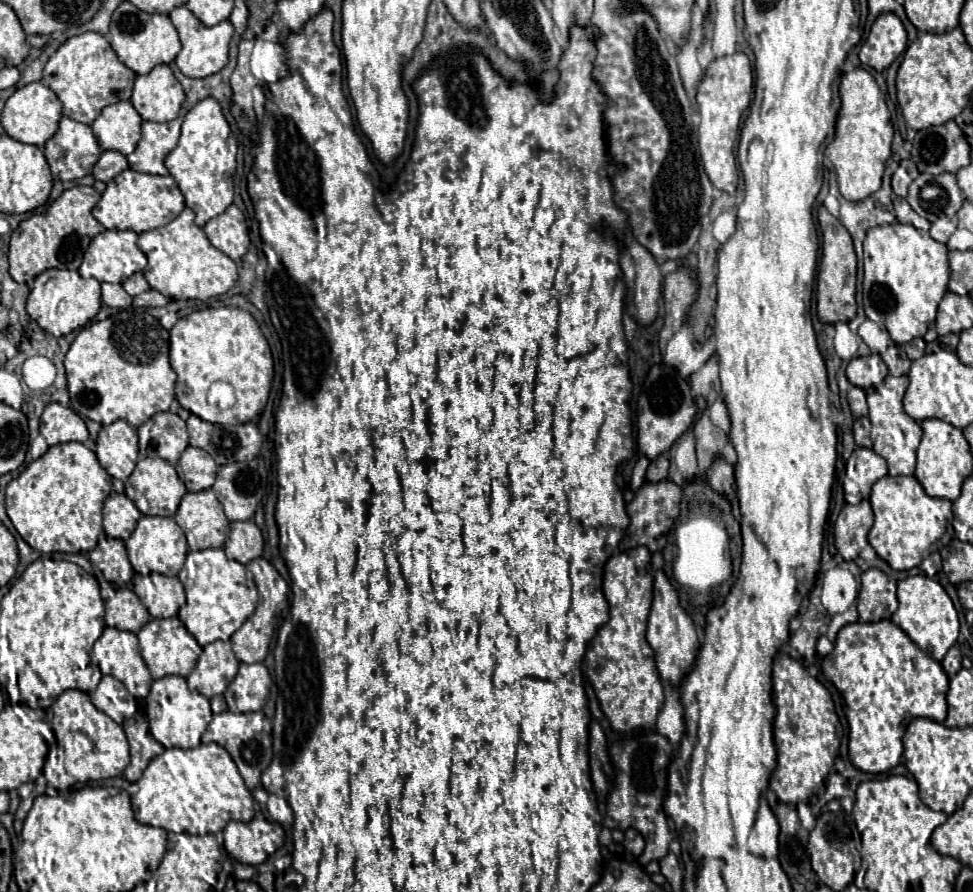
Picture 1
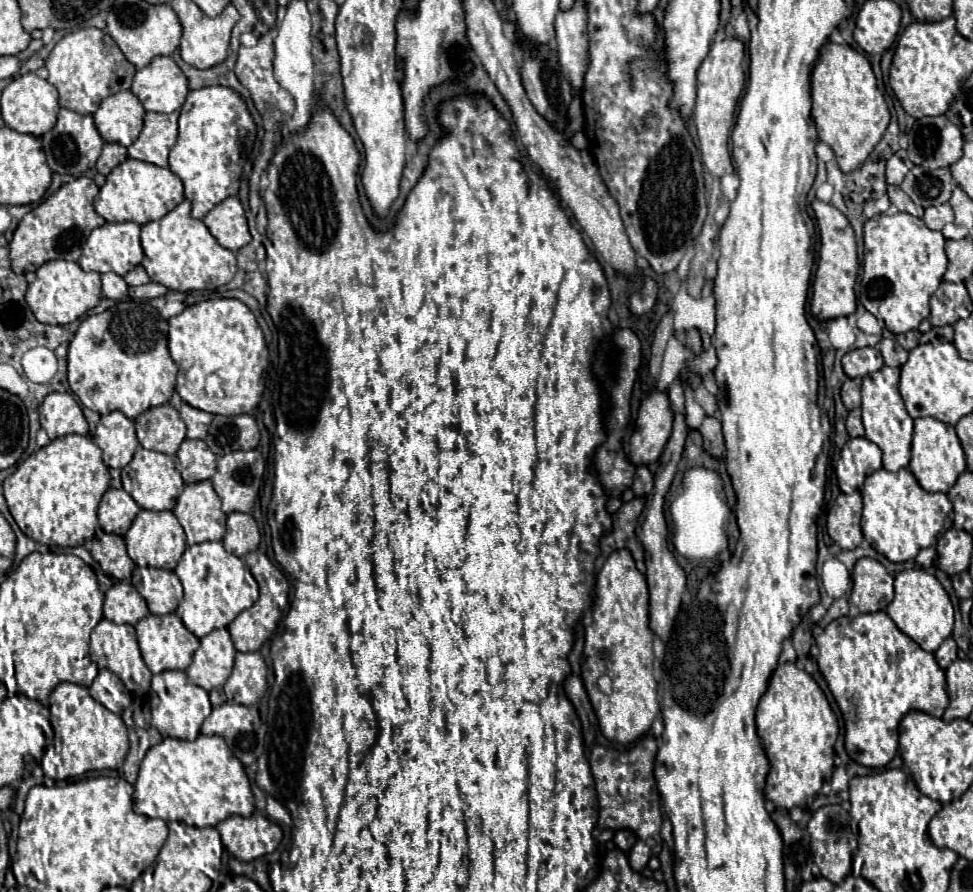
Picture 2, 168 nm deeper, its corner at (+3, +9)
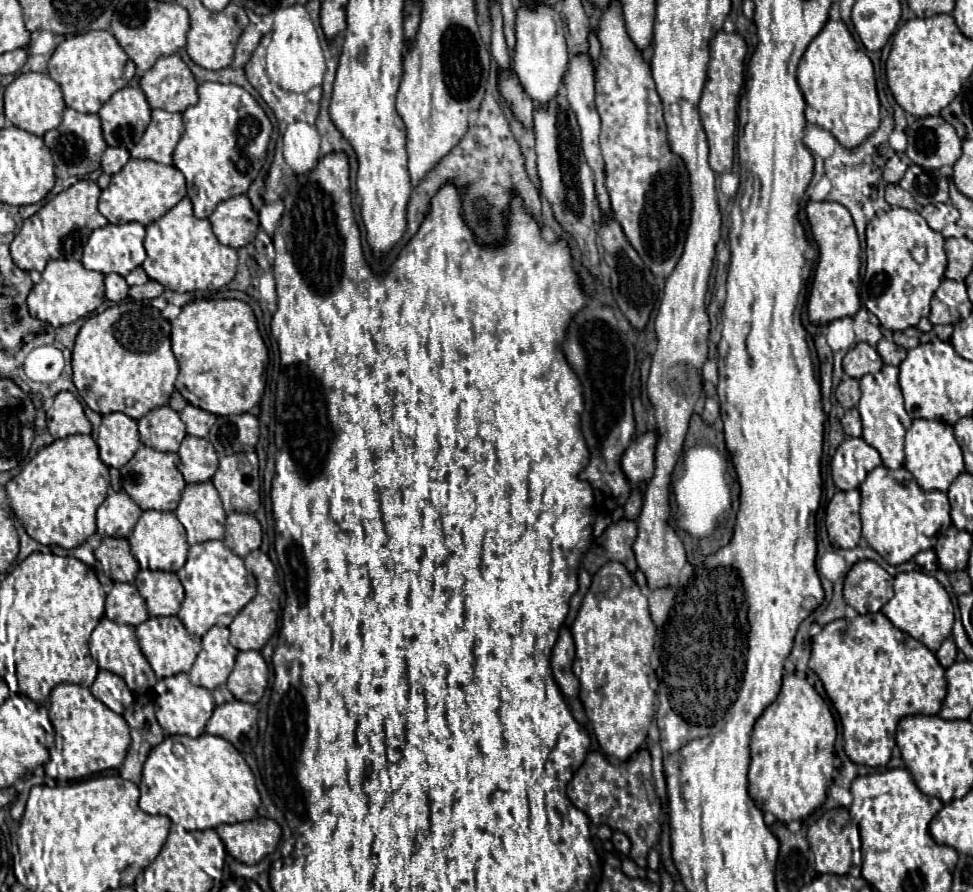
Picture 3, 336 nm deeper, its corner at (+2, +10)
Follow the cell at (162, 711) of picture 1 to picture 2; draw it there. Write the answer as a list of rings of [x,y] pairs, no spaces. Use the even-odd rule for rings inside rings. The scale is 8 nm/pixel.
[[[166,670],[153,676],[149,690],[152,726],[170,738],[196,740],[200,734],[200,726],[204,718],[210,714],[212,706],[208,700],[208,692],[192,682],[188,682],[186,674],[180,670]]]

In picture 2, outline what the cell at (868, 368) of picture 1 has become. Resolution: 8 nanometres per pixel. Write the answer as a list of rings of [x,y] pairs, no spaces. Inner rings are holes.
[[[858,348],[858,350],[848,352],[842,358],[842,366],[844,366],[846,376],[862,378],[862,376],[868,376],[870,372],[880,370],[884,366],[884,360],[876,348]]]

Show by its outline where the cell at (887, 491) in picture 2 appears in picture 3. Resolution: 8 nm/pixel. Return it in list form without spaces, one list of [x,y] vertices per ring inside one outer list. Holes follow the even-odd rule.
[[[875,467],[861,483],[861,523],[863,539],[873,547],[889,565],[901,565],[923,549],[937,543],[937,535],[949,517],[949,501],[941,491],[921,491],[913,475],[901,469]]]

